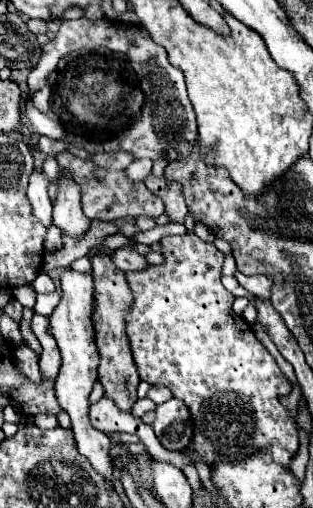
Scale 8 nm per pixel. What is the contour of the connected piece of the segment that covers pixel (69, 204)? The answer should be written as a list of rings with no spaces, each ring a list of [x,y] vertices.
[[[61,174],[59,182],[59,196],[53,202],[53,224],[61,230],[63,236],[69,238],[83,238],[91,226],[91,220],[81,210],[81,196],[79,186],[67,182]]]

